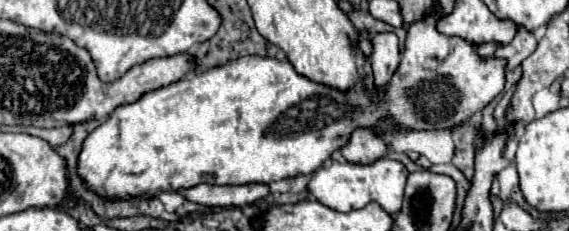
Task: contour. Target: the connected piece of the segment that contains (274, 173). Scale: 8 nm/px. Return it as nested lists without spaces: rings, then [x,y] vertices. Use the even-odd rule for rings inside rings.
[[[428,16],[428,18],[416,22],[416,24],[412,24],[408,28],[408,34],[406,34],[406,40],[404,40],[402,60],[398,64],[398,70],[390,78],[388,88],[384,90],[382,96],[378,94],[376,86],[370,88],[370,90],[362,86],[362,88],[350,88],[350,90],[342,92],[338,88],[330,88],[330,86],[312,82],[306,76],[298,74],[288,60],[276,60],[276,58],[266,58],[266,56],[242,56],[242,58],[230,60],[230,62],[226,62],[222,66],[214,66],[214,68],[208,68],[204,72],[196,72],[196,74],[192,74],[192,78],[182,78],[182,80],[178,80],[178,82],[174,82],[170,86],[148,92],[134,104],[126,104],[126,106],[116,108],[112,112],[112,116],[108,120],[104,120],[94,132],[90,132],[88,138],[84,140],[84,146],[82,146],[82,152],[80,152],[80,158],[78,158],[78,174],[86,180],[86,184],[94,192],[98,192],[104,198],[130,198],[130,196],[152,198],[152,196],[156,196],[160,192],[176,192],[178,188],[190,188],[190,186],[196,186],[200,182],[206,182],[206,184],[256,184],[256,182],[258,184],[270,184],[274,180],[296,178],[298,174],[310,176],[328,158],[332,158],[332,154],[336,150],[340,150],[344,144],[348,144],[348,136],[352,136],[352,132],[356,128],[372,128],[382,138],[390,136],[390,134],[396,134],[402,128],[406,128],[406,130],[444,130],[444,128],[454,130],[456,126],[462,126],[462,124],[470,122],[472,116],[482,112],[504,90],[506,60],[496,58],[496,56],[482,58],[478,54],[478,48],[472,42],[468,42],[464,38],[458,38],[458,36],[446,36],[446,34],[438,32],[438,28],[436,28],[438,18],[440,16]],[[382,124],[388,124],[390,130],[384,130]]]

